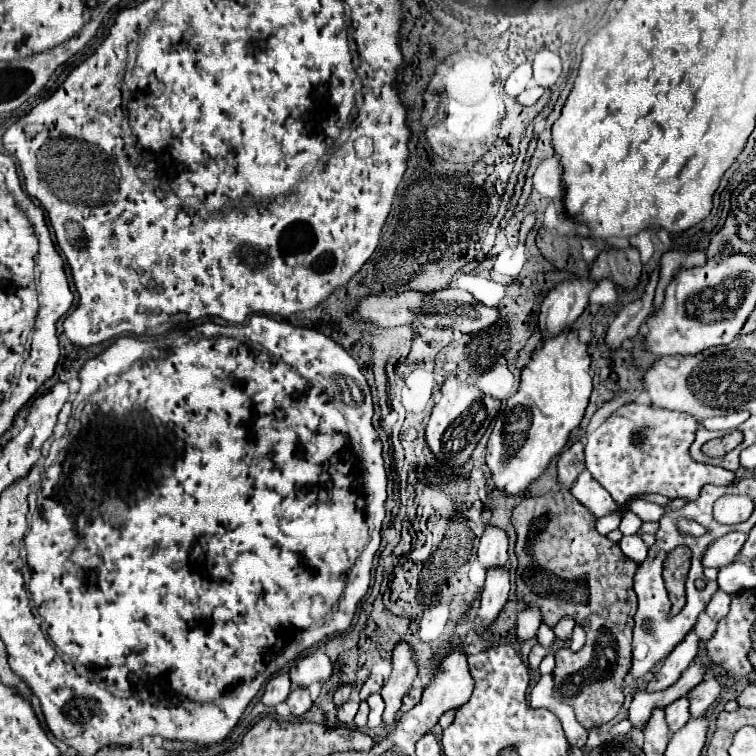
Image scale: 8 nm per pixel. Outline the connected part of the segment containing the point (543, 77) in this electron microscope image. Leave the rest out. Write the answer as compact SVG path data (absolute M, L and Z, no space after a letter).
M542 50L534 56L534 80L536 84L548 88L552 86L560 74L562 74L562 60L556 52L550 52L550 50Z

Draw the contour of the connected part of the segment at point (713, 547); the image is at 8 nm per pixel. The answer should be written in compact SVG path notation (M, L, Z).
M730 532L722 538L718 538L716 542L712 542L706 550L704 550L704 556L702 556L702 566L714 566L714 568L720 568L720 566L726 566L726 564L732 564L736 560L736 554L740 552L742 544L746 542L746 534L744 532Z

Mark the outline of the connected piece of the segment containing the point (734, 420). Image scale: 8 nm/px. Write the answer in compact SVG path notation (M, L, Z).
M737 410L741 412L734 412L725 416L721 416L721 430L737 429L742 422L746 421L749 413L745 410Z

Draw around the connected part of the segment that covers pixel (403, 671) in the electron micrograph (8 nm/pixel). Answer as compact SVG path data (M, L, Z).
M400 640L392 652L392 674L384 680L384 686L380 690L386 704L384 710L386 728L396 724L398 718L396 714L400 710L402 696L410 690L414 678L416 678L416 664L412 662L412 650L404 640Z

